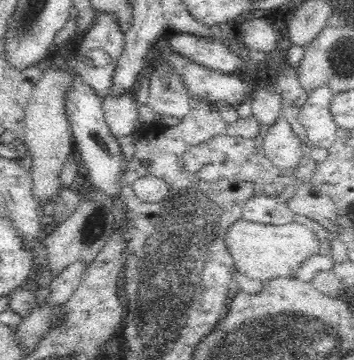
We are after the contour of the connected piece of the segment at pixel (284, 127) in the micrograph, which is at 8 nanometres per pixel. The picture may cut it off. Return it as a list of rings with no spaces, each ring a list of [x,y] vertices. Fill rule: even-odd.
[[[279,116],[264,135],[264,154],[277,167],[297,167],[303,152],[308,152],[293,132],[290,122]]]

